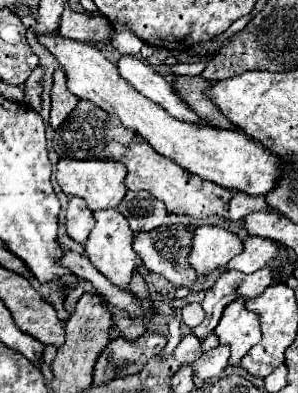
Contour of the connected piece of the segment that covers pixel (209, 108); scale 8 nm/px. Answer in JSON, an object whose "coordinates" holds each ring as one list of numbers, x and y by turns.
{"coordinates":[[177,76,173,86,175,86,175,90,179,90,179,96,183,98,183,102,187,102,199,116,207,118,207,122,211,122,211,126,239,130,239,128,231,126,231,122,227,122,227,118,223,118,219,114,219,110,213,106,213,102,205,96,205,90,209,86,207,80,199,78,199,76]]}

